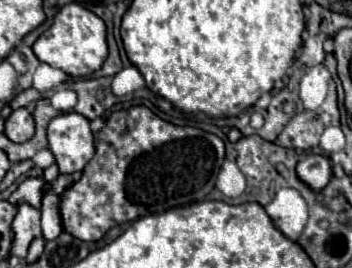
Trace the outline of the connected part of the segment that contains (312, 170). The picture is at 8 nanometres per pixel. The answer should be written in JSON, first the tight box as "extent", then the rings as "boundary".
{"extent":[298,154,332,192],"boundary":[[[310,154],[298,162],[298,176],[316,192],[320,192],[332,178],[330,158],[324,154]]]}

